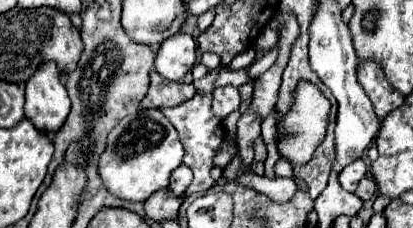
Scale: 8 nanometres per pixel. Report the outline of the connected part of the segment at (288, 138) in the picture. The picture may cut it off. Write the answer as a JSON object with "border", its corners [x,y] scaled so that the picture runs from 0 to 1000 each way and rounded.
{"border":[[[729,355],[714,390],[709,478],[690,513],[671,504],[671,522],[685,531],[676,557],[685,575],[685,627],[676,627],[676,662],[685,662],[680,689],[695,697],[709,732],[714,715],[743,715],[743,697],[753,697],[763,645],[772,636],[772,610],[782,610],[782,575],[792,566],[797,478],[801,478],[797,434],[748,355]]]}

